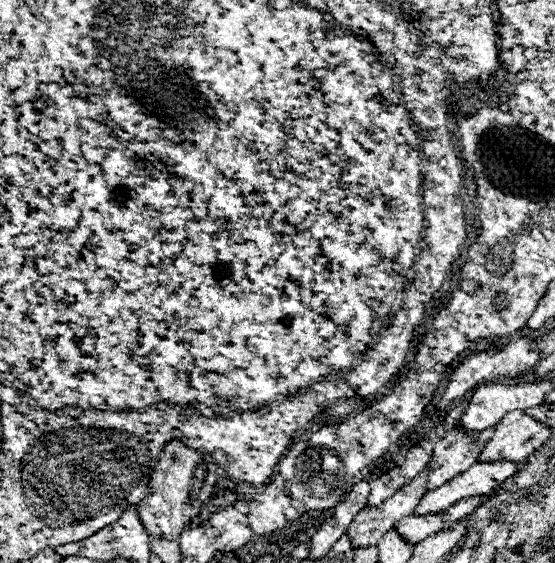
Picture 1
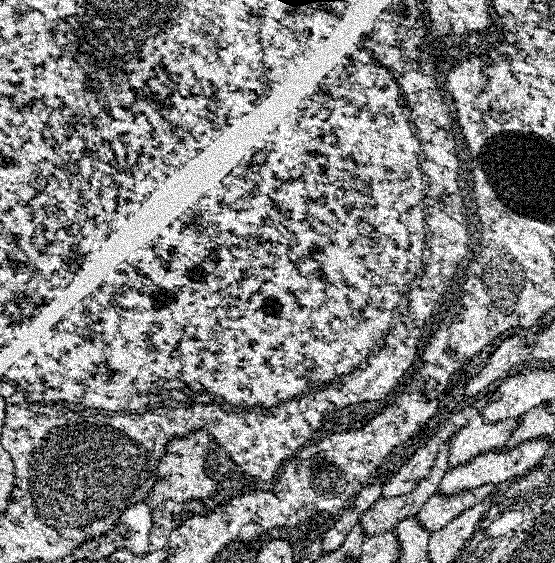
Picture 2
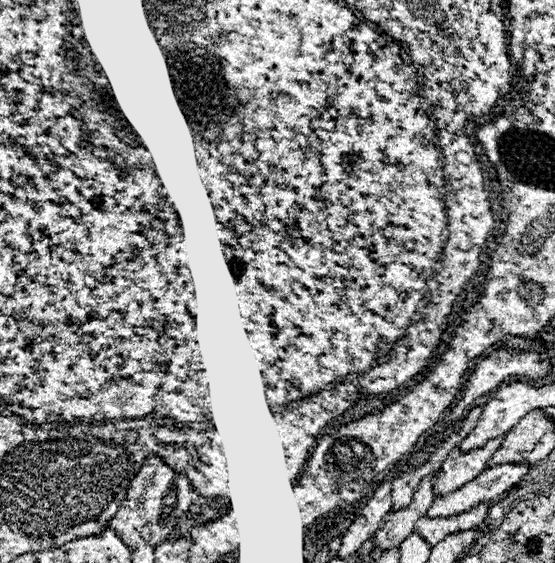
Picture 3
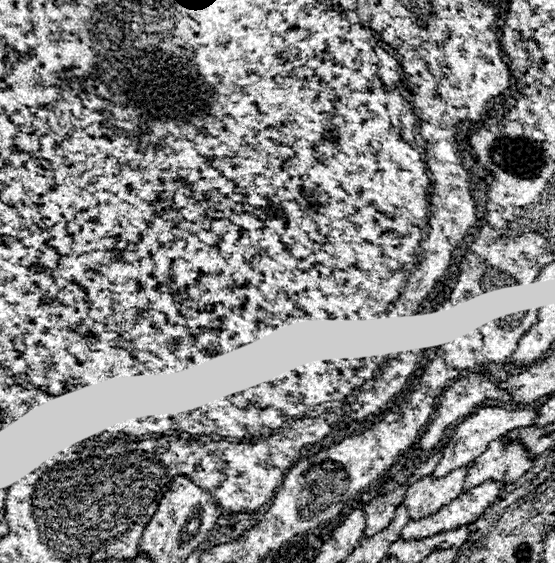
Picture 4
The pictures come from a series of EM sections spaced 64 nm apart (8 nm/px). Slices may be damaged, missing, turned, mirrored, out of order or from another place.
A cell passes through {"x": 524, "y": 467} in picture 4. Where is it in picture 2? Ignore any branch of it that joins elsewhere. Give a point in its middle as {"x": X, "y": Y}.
{"x": 538, "y": 422}

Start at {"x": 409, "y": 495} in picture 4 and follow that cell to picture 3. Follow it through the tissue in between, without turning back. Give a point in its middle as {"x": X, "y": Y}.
{"x": 458, "y": 470}

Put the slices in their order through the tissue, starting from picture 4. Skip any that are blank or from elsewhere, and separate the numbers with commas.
4, 3, 1, 2

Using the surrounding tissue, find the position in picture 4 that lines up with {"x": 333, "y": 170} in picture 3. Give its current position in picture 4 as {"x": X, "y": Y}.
{"x": 311, "y": 151}

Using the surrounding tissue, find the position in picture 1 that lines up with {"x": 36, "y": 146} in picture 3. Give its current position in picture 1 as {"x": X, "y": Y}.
{"x": 61, "y": 140}

